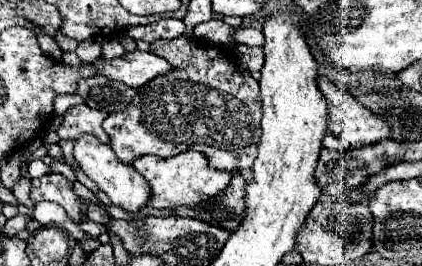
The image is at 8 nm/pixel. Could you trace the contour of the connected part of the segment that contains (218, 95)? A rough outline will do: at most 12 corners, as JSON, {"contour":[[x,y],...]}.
{"contour":[[195,37],[151,45],[173,65],[111,113],[119,161],[203,151],[249,169],[259,83]]}

